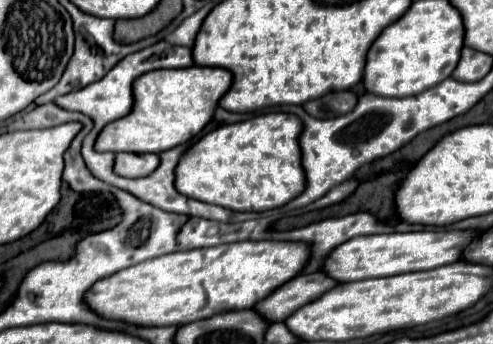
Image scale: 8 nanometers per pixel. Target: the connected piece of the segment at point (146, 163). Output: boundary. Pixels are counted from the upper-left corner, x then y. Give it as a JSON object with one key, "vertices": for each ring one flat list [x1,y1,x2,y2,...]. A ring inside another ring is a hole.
{"vertices":[[116,154,114,172,126,178,140,178,152,174,158,164,158,154]]}

